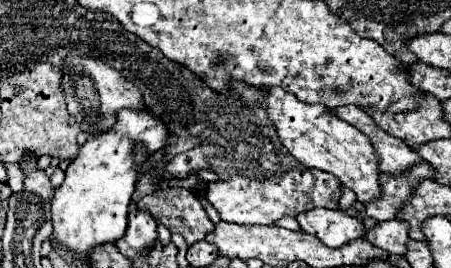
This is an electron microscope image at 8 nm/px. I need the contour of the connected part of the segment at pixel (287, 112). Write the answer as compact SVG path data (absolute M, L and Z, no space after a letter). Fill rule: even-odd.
M272 87L268 93L268 115L276 123L276 131L284 147L288 147L304 167L316 167L332 173L342 185L350 187L358 195L360 203L370 203L376 197L380 199L380 163L368 135L338 119L328 107L304 103L280 87Z

